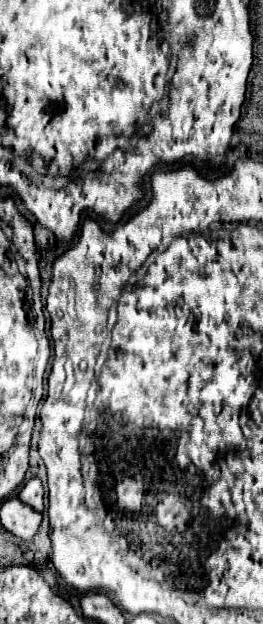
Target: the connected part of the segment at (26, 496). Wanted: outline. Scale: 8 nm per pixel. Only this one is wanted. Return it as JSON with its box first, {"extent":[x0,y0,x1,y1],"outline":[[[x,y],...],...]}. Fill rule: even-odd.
{"extent":[19,477,43,511],"outline":[[[31,477],[25,481],[25,485],[19,489],[19,499],[23,503],[27,503],[29,507],[33,507],[35,511],[43,511],[43,485],[39,477]]]}

